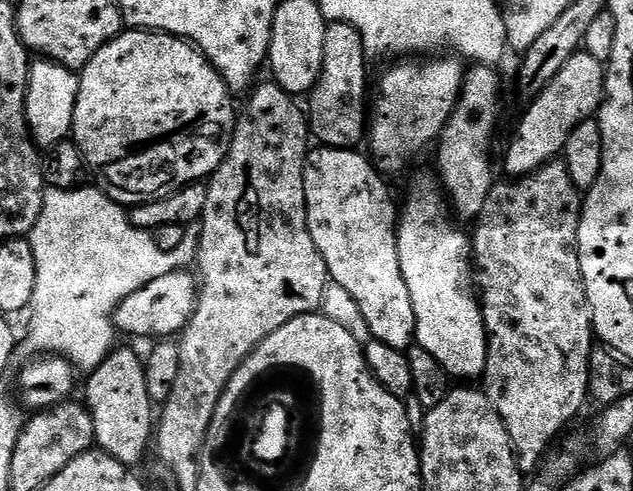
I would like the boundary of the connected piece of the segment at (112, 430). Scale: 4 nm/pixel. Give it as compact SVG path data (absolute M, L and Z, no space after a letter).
M115 348L106 361L100 363L95 373L89 374L86 381L86 398L84 404L90 410L94 424L94 443L101 452L112 455L120 463L131 467L138 464L146 457L146 448L151 448L152 434L156 429L156 405L148 395L146 382L146 366L141 356L137 357L130 349Z

